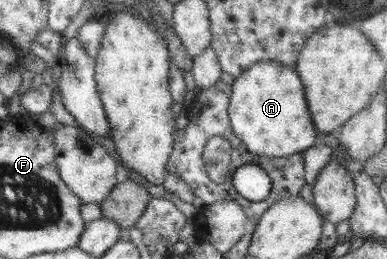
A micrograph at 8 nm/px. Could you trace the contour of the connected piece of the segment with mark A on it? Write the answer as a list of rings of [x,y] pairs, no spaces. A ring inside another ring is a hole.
[[[265,60],[251,65],[233,81],[228,114],[235,136],[256,156],[282,158],[315,145],[318,131],[295,68]]]

